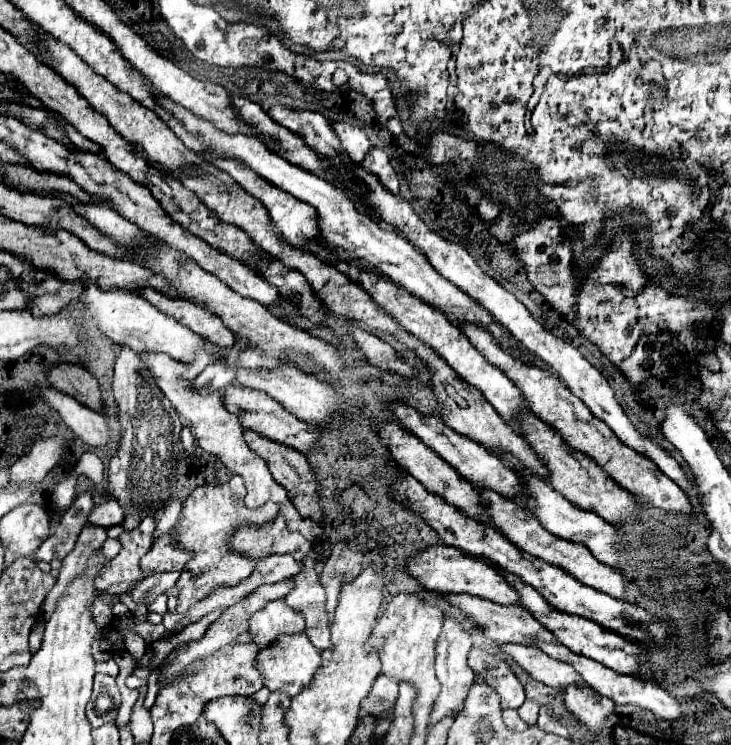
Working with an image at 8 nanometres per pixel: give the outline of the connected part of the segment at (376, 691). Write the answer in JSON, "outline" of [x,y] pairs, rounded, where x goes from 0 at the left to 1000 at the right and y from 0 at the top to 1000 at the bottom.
{"outline":[[[518,907],[518,910],[513,913],[513,918],[510,918],[508,932],[510,932],[513,937],[521,937],[521,940],[527,940],[527,942],[535,942],[535,948],[538,948],[540,940],[543,940],[543,915],[538,915],[535,910]]]}

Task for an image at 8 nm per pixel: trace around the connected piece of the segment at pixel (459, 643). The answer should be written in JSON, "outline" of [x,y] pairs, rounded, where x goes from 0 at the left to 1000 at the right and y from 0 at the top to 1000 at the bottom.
{"outline":[[[611,830],[606,838],[606,846],[603,846],[603,856],[598,862],[598,889],[595,889],[598,913],[603,915],[603,929],[601,929],[598,942],[592,948],[587,972],[598,972],[601,966],[606,966],[611,961],[625,961],[633,953],[636,937],[650,915],[650,902],[639,894],[639,878],[642,878],[644,867],[647,867],[644,851],[636,848],[620,830]]]}

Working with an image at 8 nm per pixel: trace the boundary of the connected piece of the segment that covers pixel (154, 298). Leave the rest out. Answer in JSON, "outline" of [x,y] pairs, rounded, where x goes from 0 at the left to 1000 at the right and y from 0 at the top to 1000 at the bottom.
{"outline":[[[193,389],[190,397],[198,397],[198,403],[204,403],[223,421],[242,427],[242,432],[248,432],[267,448],[275,448],[275,454],[280,454],[283,459],[291,459],[294,464],[302,464],[302,467],[319,464],[321,448],[286,416],[248,400],[215,395],[215,389]]]}

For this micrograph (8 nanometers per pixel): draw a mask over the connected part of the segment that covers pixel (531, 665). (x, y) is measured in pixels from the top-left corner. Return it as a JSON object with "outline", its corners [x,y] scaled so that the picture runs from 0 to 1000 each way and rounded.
{"outline":[[[685,864],[683,867],[696,883],[702,883],[726,910],[756,921],[773,923],[778,918],[798,918],[798,910],[784,899],[784,894],[773,889],[762,889],[751,883],[732,867],[713,867],[713,864]]]}

